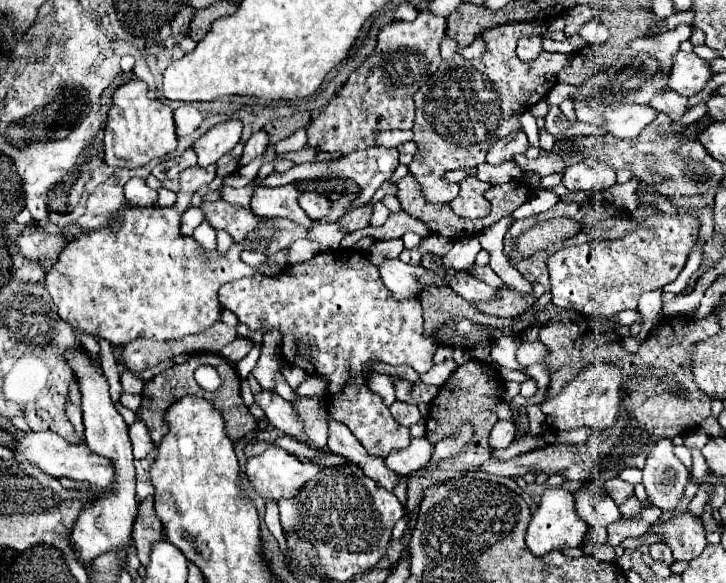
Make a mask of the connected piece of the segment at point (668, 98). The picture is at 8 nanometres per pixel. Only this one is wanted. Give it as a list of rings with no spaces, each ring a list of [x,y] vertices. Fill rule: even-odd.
[[[665,91],[665,93],[659,93],[657,97],[653,97],[651,105],[669,115],[673,121],[679,121],[687,111],[689,111],[689,103],[685,97],[679,97],[675,91]]]

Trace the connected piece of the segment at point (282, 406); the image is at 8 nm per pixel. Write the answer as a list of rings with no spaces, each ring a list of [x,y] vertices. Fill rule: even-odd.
[[[259,391],[259,395],[255,397],[255,403],[265,411],[265,417],[269,419],[269,423],[283,431],[287,437],[297,439],[305,445],[311,445],[309,439],[305,437],[305,429],[303,423],[297,417],[297,411],[293,409],[293,405],[285,399],[281,399],[275,391]]]

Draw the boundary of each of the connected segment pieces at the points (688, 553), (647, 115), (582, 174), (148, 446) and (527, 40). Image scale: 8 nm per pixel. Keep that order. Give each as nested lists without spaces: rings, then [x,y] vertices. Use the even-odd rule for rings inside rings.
[[[689,511],[675,513],[671,521],[657,523],[653,531],[665,535],[665,543],[671,547],[675,561],[691,561],[699,557],[707,545],[701,519]]]
[[[627,103],[599,107],[599,113],[607,119],[605,131],[619,139],[635,139],[657,117],[657,111],[651,105],[627,105]]]
[[[587,157],[567,167],[561,183],[569,191],[603,191],[615,185],[615,171],[607,163]]]
[[[135,421],[133,425],[129,425],[129,439],[133,445],[133,459],[143,459],[145,455],[149,455],[155,449],[153,441],[149,439],[145,423],[141,423],[141,421]]]
[[[539,35],[523,37],[523,39],[519,39],[519,43],[517,43],[517,57],[519,57],[521,61],[525,61],[525,63],[537,59],[541,51],[543,51],[543,49],[541,49],[541,37],[539,37]]]

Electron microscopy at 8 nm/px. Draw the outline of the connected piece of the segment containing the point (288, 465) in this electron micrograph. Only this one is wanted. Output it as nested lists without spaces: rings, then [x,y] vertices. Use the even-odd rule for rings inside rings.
[[[269,447],[263,455],[257,457],[249,457],[245,463],[245,477],[251,483],[251,489],[265,501],[273,499],[273,501],[281,501],[281,499],[293,499],[301,487],[313,479],[319,471],[319,465],[315,463],[301,463],[297,457],[289,455],[287,451],[279,449],[279,447]]]

